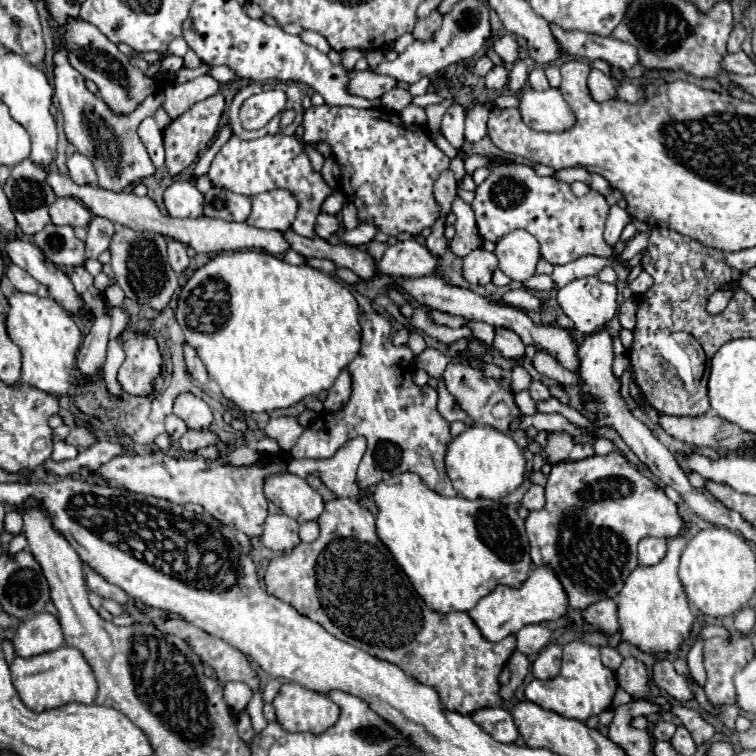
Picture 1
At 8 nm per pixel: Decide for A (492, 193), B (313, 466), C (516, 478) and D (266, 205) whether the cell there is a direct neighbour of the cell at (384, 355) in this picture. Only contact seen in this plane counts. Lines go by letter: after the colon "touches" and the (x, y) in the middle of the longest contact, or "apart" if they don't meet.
A: apart
B: touches (335, 451)
C: touches (445, 468)
D: apart

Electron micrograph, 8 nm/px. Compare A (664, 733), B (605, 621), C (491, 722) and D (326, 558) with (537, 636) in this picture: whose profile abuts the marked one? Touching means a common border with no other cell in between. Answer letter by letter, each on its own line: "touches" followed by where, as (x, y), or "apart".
A: apart
B: apart
C: apart
D: touches (516, 641)

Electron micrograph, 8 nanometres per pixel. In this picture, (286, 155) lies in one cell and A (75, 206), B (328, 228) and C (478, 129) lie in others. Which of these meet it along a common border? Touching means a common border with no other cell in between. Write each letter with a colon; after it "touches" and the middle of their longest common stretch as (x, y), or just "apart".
A: apart
B: touches (315, 223)
C: apart

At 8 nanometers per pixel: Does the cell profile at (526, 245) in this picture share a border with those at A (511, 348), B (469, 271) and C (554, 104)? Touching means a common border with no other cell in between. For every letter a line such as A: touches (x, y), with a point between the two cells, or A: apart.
A: apart
B: touches (497, 259)
C: apart

